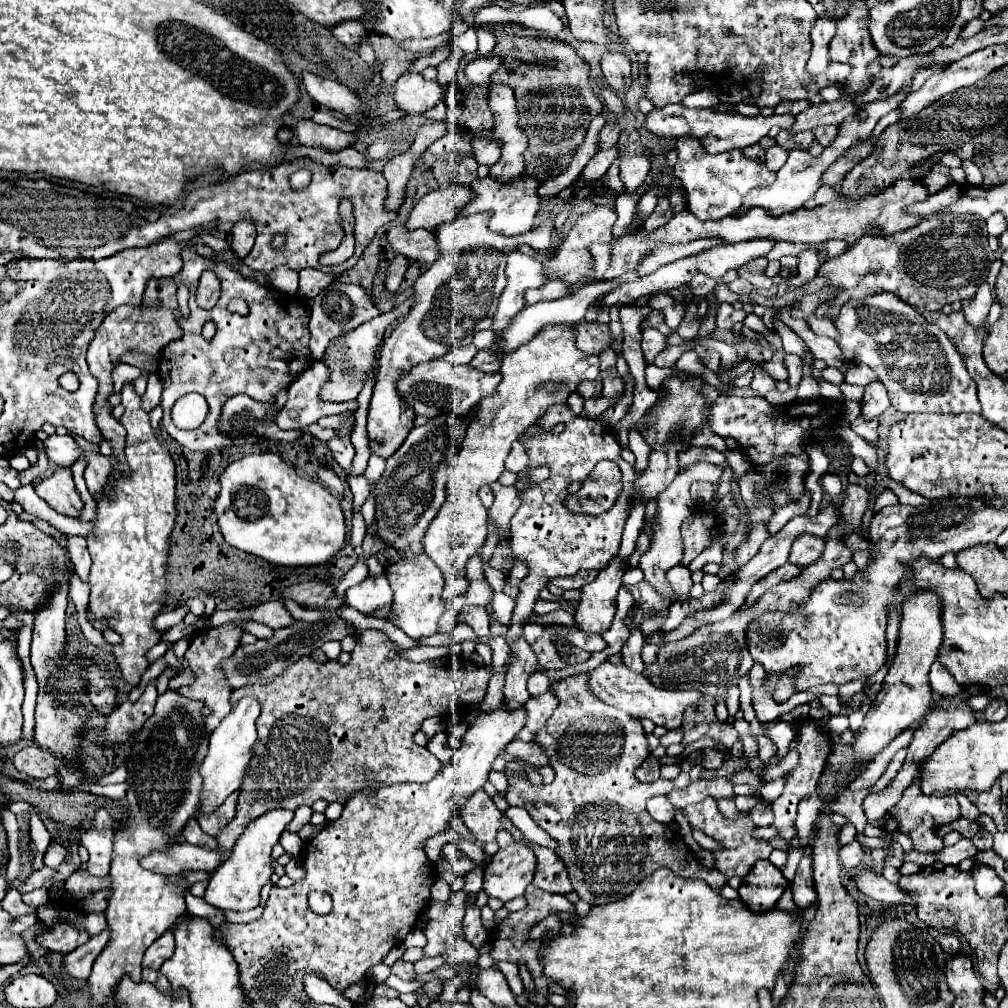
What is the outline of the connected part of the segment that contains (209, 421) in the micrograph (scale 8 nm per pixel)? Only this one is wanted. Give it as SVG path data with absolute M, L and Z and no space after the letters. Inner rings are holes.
M201 233L201 235L195 235L191 241L183 242L181 273L174 278L160 279L159 287L158 280L151 278L144 292L142 304L148 307L159 306L161 303L161 307L175 311L175 315L177 315L179 305L175 299L175 285L183 282L189 287L191 297L189 297L188 307L191 309L191 317L183 319L179 315L179 321L177 321L179 327L183 329L183 339L167 345L167 349L163 351L163 359L159 361L157 373L159 373L159 379L163 385L163 401L161 401L163 421L161 423L179 445L183 445L191 451L211 451L211 449L231 447L239 441L245 441L245 437L231 439L225 431L219 429L221 409L227 399L231 399L235 395L249 395L251 399L261 401L261 403L275 403L275 395L281 389L287 389L291 383L295 383L299 379L299 375L311 367L311 363L313 363L311 351L309 351L311 305L309 305L309 301L305 301L299 295L287 295L275 287L265 287L253 279L243 277L229 263L217 263L213 259L191 253L189 247L195 243L205 243L211 249L231 249L227 241L223 241L211 233ZM205 269L215 271L217 277L221 279L221 297L211 311L205 311L195 303L195 291L199 285L199 277ZM233 297L247 299L249 315L241 317L241 315L233 315L227 311L227 303ZM205 321L215 321L215 325L217 325L217 333L211 341L205 341L201 335ZM187 393L203 395L209 405L209 415L203 421L203 425L199 425L197 429L191 429L191 431L175 427L175 423L171 419L171 409L173 409L175 401Z

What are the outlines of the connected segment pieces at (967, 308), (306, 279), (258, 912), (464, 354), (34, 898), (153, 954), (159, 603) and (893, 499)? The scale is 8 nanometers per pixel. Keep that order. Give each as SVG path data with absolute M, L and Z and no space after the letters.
M981 285L975 299L971 301L961 301L963 303L963 315L969 321L969 325L981 329L987 327L987 315L991 309L991 289L989 285Z
M307 267L299 272L299 291L312 299L317 293L321 293L335 277L337 275L333 273L324 273Z
M260 904L257 907L243 912L234 912L234 911L223 911L226 920L231 923L248 923L250 921L259 919L261 917L264 910L264 905Z
M469 343L469 345L459 345L459 347L455 347L453 351L449 351L449 353L445 353L445 361L449 361L449 363L453 363L453 365L467 365L471 359L473 359L473 355L477 353L477 349Z
M44 888L36 889L32 892L22 895L22 900L25 904L38 908L39 906L46 905L49 900L47 900L47 891Z
M169 929L167 933L163 933L147 951L145 951L145 957L143 957L143 967L149 967L149 969L159 969L161 963L165 959L169 959L173 955L173 931Z
M131 383L123 387L121 397L125 407L121 423L127 429L125 455L131 467L131 477L119 475L119 465L115 457L111 457L115 475L113 483L107 487L107 497L113 501L97 501L95 533L87 539L93 559L89 573L89 611L95 615L95 619L103 619L109 629L121 635L123 641L111 647L111 655L115 657L125 683L129 687L137 687L143 671L151 665L147 661L147 651L163 637L163 631L157 631L153 621L169 599L169 583L165 573L171 531L177 515L175 463L155 439L149 425L149 415L141 409L141 397L133 391Z
M885 489L883 493L877 495L877 499L875 499L875 511L881 511L887 505L897 505L897 495L893 491L889 491L889 489Z

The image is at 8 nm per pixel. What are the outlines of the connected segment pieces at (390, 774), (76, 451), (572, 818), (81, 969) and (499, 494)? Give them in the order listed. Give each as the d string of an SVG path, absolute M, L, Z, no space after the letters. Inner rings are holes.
M367 629L357 641L351 661L341 665L337 659L325 665L315 663L311 657L293 663L275 683L271 685L247 685L231 693L231 705L243 697L255 697L261 703L261 715L257 719L257 741L253 747L251 763L243 775L237 799L235 819L217 835L223 849L231 849L245 827L273 809L295 811L301 805L311 805L317 799L345 803L351 795L367 787L369 783L395 785L403 781L427 783L441 769L437 757L433 757L426 746L415 745L413 735L421 729L427 717L437 717L445 711L439 693L443 687L437 685L437 665L435 661L413 663L399 657L401 647L397 647L383 631ZM325 731L329 735L329 751L325 755Z
M51 435L43 445L45 445L47 457L59 467L71 467L75 461L83 457L83 451L79 449L79 445L71 435L63 435L63 437Z
M585 673L553 681L550 688L559 697L559 709L553 715L553 725L543 727L537 733L535 743L541 745L549 755L549 765L555 771L555 781L553 785L533 785L529 779L513 779L513 763L507 763L507 801L509 805L519 805L527 809L531 819L553 839L559 841L555 853L565 863L575 893L591 907L619 901L627 893L633 893L633 889L645 877L649 877L653 871L661 867L669 867L681 877L703 879L713 889L721 889L727 883L725 875L717 869L707 869L697 859L693 859L693 853L687 851L683 843L679 843L677 833L673 835L669 825L661 825L655 819L651 819L651 815L645 809L647 799L655 795L667 795L677 785L639 783L635 779L635 769L649 755L641 721L631 719L631 715L627 715L625 711L607 707L605 703L595 699L595 695L591 695L589 689L589 676Z
M105 929L97 937L91 937L85 945L77 947L75 951L67 953L63 959L65 971L75 979L87 979L91 975L91 967L93 967L97 955L103 951L103 947L107 943L109 943L109 929Z
M495 483L491 489L495 493L495 501L489 509L489 523L497 525L497 537L503 539L509 535L509 521L515 513L515 507L519 507L519 497L515 495L515 487L503 487Z

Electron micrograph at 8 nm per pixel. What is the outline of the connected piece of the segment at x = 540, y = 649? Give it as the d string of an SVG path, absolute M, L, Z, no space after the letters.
M555 627L553 629L545 629L545 633L533 643L533 651L537 653L539 665L543 669L561 669L561 667L565 667L563 659L557 655L555 645L553 645L553 637L555 635L557 635Z

